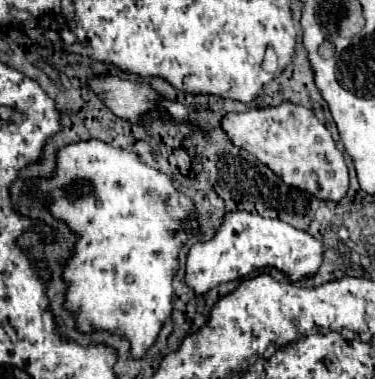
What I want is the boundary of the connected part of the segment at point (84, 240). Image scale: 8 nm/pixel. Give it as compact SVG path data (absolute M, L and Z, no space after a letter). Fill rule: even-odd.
M101 140L75 142L61 148L55 176L51 180L39 180L39 186L51 198L51 214L63 218L71 230L79 234L75 254L65 266L65 280L71 282L67 292L67 308L75 312L77 328L81 332L111 330L123 334L131 342L131 354L141 358L145 350L157 340L161 326L165 320L169 320L169 312L173 310L171 280L177 272L179 248L189 238L189 234L179 232L179 220L185 220L193 210L191 198L177 192L169 176L141 164L135 154L113 148ZM77 178L87 178L97 188L97 196L69 202L63 194L63 188Z

